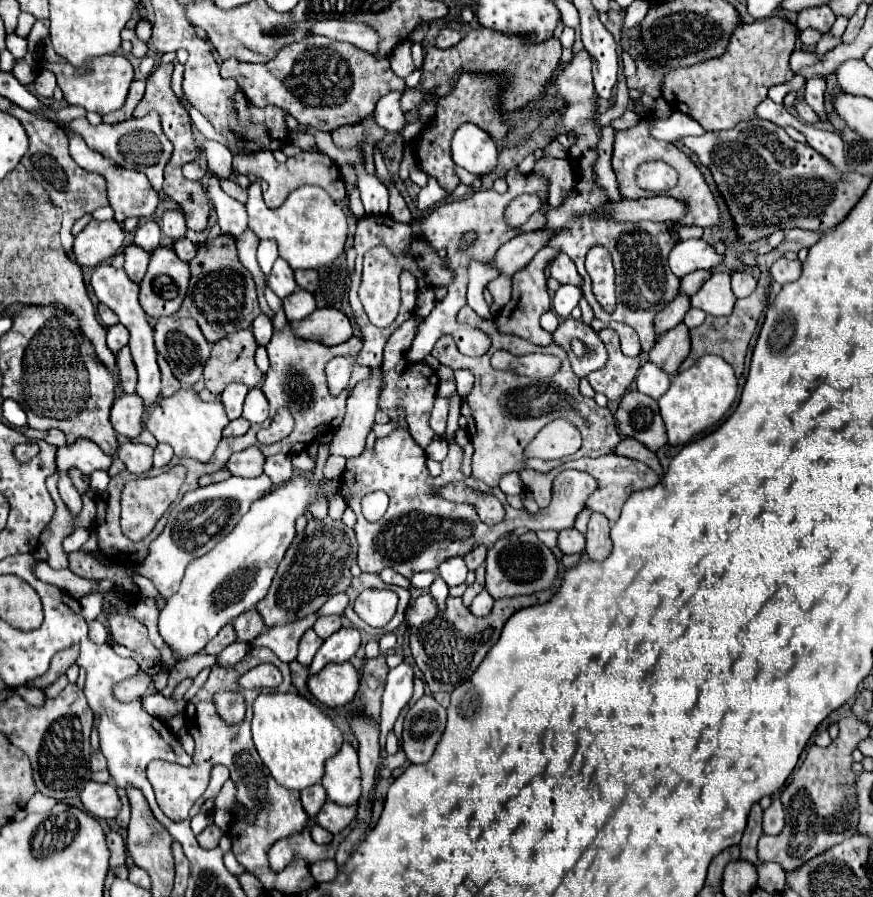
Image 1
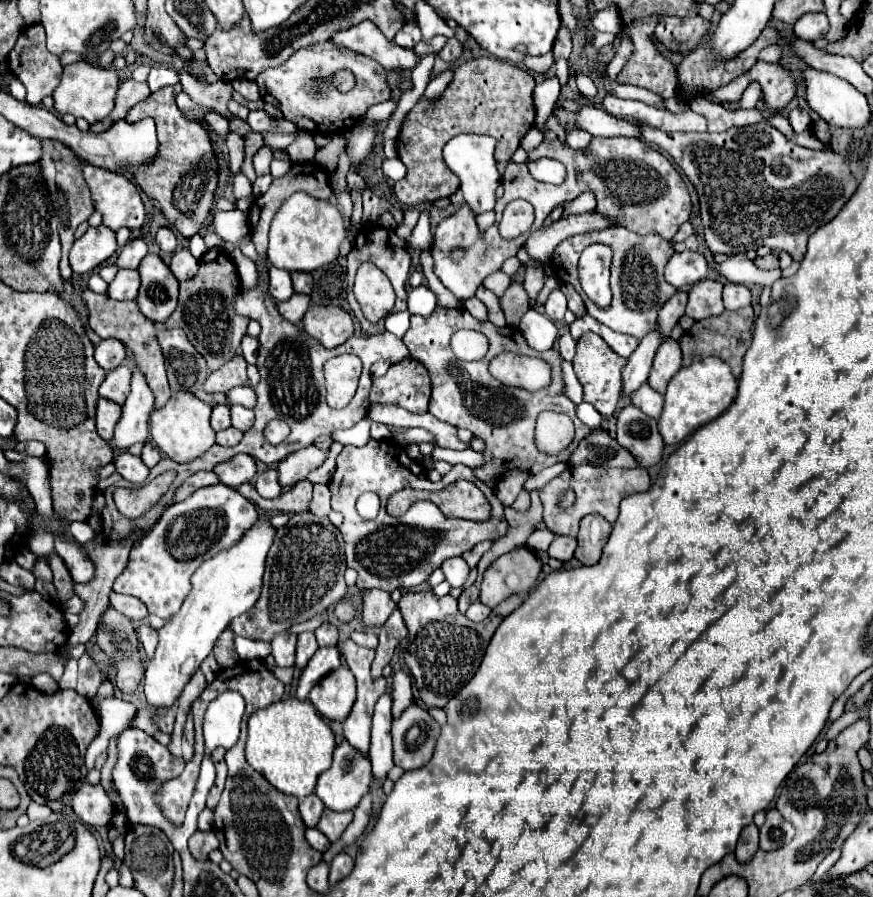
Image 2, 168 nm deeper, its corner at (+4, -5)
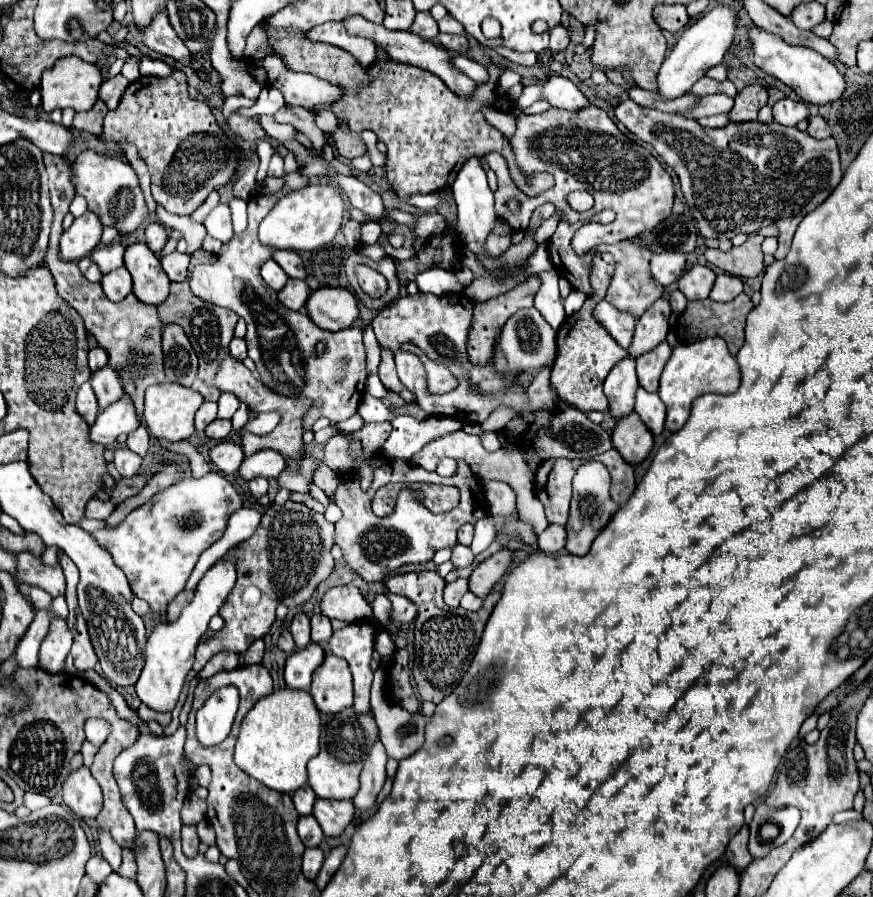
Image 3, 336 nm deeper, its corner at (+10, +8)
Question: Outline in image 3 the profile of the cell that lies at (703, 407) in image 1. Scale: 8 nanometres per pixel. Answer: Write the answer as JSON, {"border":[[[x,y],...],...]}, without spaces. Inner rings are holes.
{"border":[[[703,338],[699,342],[691,344],[679,344],[673,348],[673,354],[661,374],[661,386],[659,386],[659,398],[667,406],[667,422],[665,428],[669,432],[677,432],[683,428],[691,414],[691,402],[707,392],[717,392],[717,394],[729,394],[735,392],[741,384],[741,370],[737,360],[729,354],[727,344],[723,338]]]}

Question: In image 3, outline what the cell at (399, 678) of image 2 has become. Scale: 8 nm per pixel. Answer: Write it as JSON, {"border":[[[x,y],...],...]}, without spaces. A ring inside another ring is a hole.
{"border":[[[379,632],[377,634],[377,640],[375,640],[375,650],[383,656],[383,658],[391,658],[393,656],[393,650],[395,650],[395,644],[391,642],[389,634],[387,632]]]}

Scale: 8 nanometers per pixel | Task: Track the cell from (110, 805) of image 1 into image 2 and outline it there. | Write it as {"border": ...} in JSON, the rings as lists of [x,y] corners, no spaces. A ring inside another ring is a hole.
{"border":[[[85,783],[73,795],[73,811],[91,827],[107,827],[113,819],[113,803],[101,785]]]}

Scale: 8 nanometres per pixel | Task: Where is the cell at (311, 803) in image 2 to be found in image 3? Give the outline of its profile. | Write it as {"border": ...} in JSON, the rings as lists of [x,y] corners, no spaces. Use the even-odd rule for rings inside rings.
{"border":[[[309,786],[299,788],[299,790],[293,794],[293,804],[295,804],[295,810],[299,812],[299,816],[311,814],[313,804],[315,804],[315,792],[313,792]]]}

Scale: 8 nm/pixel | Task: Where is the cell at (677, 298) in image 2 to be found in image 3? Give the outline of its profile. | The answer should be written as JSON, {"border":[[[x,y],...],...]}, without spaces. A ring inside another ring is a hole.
{"border":[[[659,298],[655,306],[651,306],[639,320],[633,336],[633,344],[629,348],[631,358],[639,358],[645,352],[651,352],[657,344],[661,344],[669,332],[669,314],[671,306],[669,300]]]}

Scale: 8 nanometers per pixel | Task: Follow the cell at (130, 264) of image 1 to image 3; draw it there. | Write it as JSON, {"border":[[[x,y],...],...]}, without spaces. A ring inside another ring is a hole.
{"border":[[[125,268],[113,270],[101,280],[101,286],[111,302],[121,302],[127,294],[131,294],[131,274]]]}

